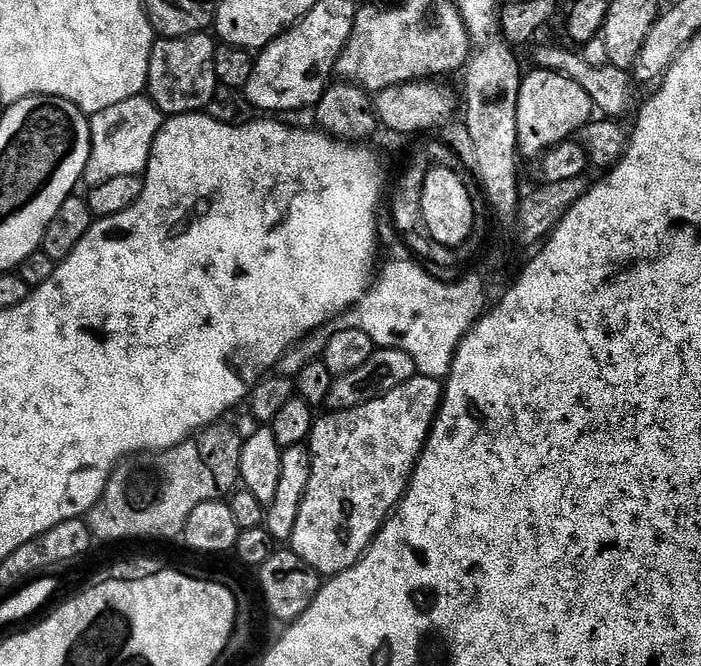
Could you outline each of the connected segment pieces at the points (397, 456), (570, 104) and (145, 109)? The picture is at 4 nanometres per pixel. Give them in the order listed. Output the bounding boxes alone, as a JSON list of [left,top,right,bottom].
[[290,374,443,578],[518,70,594,157],[83,94,165,189]]

